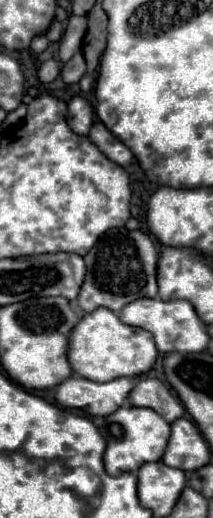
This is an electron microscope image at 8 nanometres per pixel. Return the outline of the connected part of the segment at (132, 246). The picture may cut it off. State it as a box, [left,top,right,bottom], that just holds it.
[77,229,157,313]

